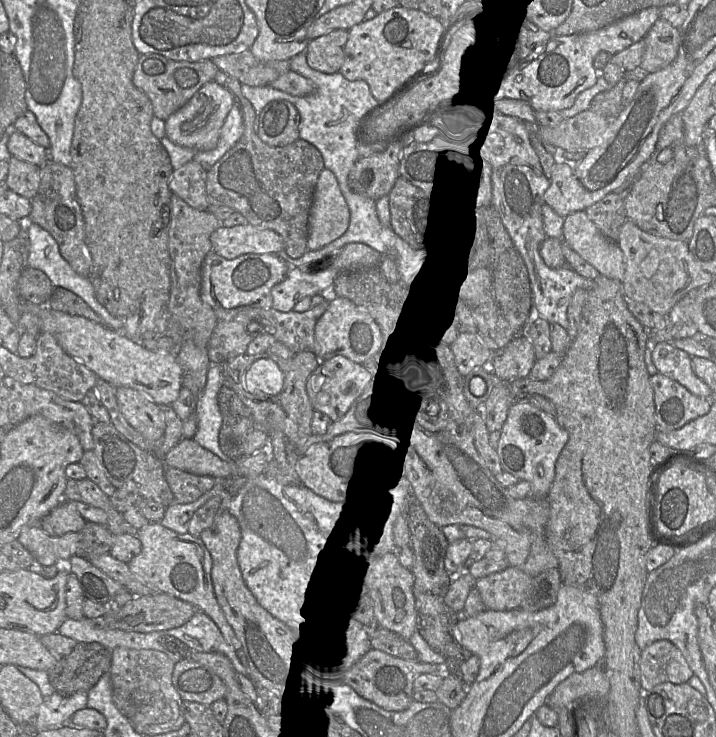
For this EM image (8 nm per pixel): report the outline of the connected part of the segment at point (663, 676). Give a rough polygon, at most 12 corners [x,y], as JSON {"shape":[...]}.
{"shape":[[666,639],[641,651],[643,691],[665,682],[687,683],[694,674]]}

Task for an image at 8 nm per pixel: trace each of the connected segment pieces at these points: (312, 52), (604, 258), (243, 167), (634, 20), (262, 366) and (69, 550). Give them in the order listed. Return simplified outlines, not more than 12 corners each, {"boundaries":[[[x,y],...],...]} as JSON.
{"boundaries":[[[335,29],[311,39],[308,65],[339,72],[348,30]],[[585,211],[565,217],[562,241],[600,275],[623,282],[621,248]],[[214,81],[242,114],[238,142],[207,171],[209,206],[308,250],[325,168],[301,138],[279,147],[255,130],[241,83]],[[649,7],[593,32],[553,35],[493,97],[560,112],[598,80],[601,51],[643,39]],[[274,357],[260,358],[244,372],[253,395],[278,395],[284,375]],[[40,525],[18,540],[45,567],[77,555],[79,531],[50,536]]]}

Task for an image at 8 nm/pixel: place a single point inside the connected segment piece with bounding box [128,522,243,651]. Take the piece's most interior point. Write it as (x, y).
(177, 564)

